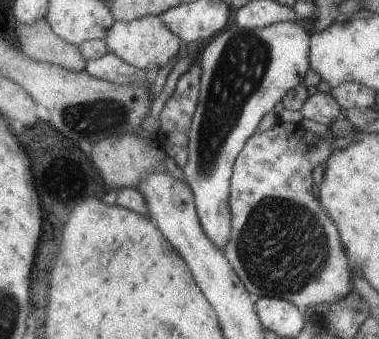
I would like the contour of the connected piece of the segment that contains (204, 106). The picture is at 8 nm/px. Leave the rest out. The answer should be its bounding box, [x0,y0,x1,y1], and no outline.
[182,20,311,251]

